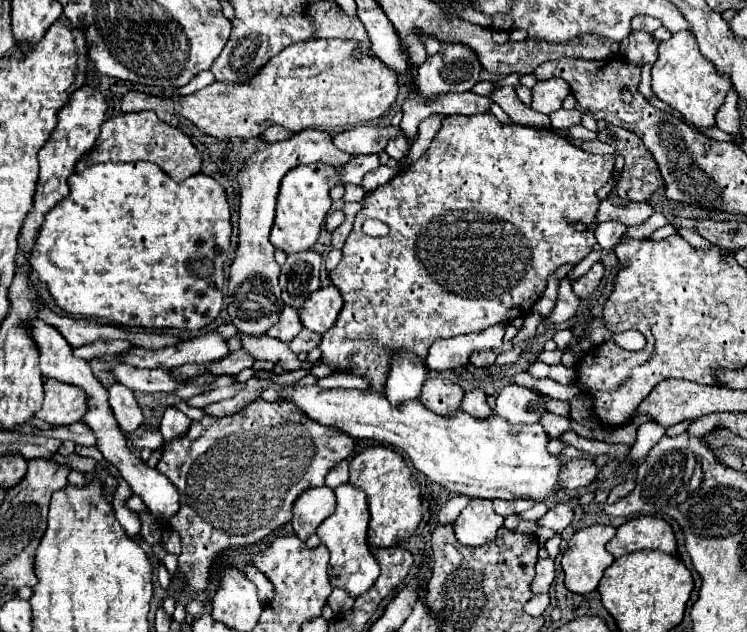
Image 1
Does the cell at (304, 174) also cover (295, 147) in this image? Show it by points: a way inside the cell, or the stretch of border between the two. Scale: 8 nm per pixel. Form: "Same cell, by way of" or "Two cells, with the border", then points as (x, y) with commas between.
Two cells, with the border (274, 220), (280, 184), (283, 177), (291, 169), (299, 165), (308, 165), (316, 162), (340, 166), (340, 164), (348, 164), (352, 154)

